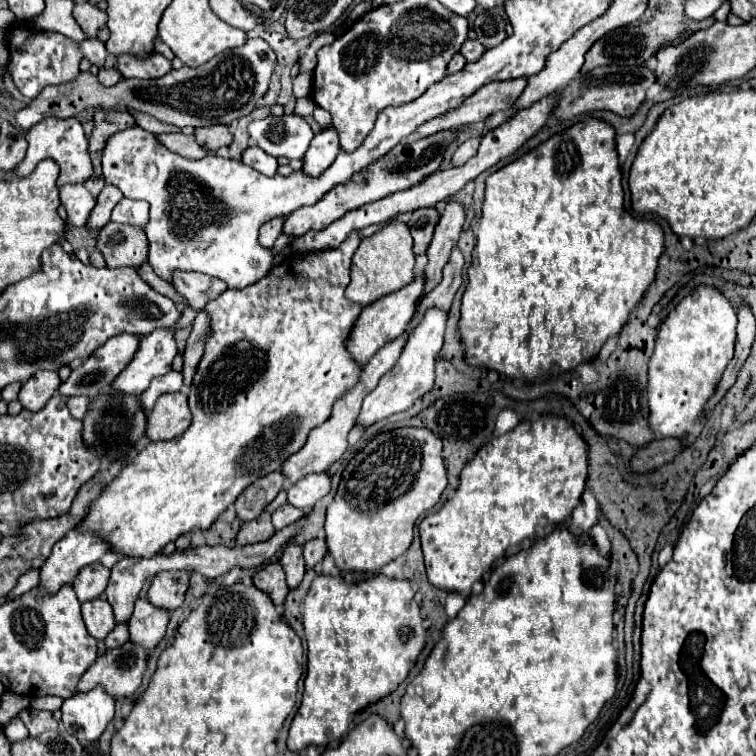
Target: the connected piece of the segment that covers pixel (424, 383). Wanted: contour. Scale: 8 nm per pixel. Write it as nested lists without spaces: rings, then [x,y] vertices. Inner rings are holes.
[[[429,308],[429,312],[425,314],[423,322],[411,334],[411,340],[407,342],[407,348],[403,348],[403,356],[399,358],[399,364],[395,364],[395,368],[391,368],[391,372],[387,372],[379,380],[377,388],[365,396],[361,412],[357,416],[357,426],[369,428],[371,424],[375,424],[375,422],[379,422],[383,418],[389,418],[391,414],[409,410],[419,398],[423,398],[433,388],[433,382],[435,382],[435,360],[437,360],[439,350],[443,346],[445,320],[447,320],[447,314],[443,310]]]

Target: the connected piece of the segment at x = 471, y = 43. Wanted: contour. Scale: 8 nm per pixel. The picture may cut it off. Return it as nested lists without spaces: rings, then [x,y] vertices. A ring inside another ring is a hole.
[[[467,40],[467,42],[463,44],[463,48],[461,48],[461,54],[465,56],[467,62],[475,62],[475,60],[479,60],[483,52],[485,52],[485,48],[483,48],[477,40]]]

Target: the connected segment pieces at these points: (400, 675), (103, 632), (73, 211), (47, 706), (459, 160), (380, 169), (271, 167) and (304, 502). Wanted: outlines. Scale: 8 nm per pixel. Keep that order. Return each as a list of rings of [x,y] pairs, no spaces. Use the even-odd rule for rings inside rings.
[[[319,574],[305,598],[303,626],[309,648],[309,662],[303,700],[291,722],[287,738],[287,746],[293,752],[299,752],[311,744],[325,748],[331,742],[341,740],[347,734],[349,722],[359,710],[391,694],[407,678],[419,652],[425,646],[421,606],[415,602],[415,592],[411,590],[409,580],[389,578],[385,574],[375,574],[351,584],[347,584],[343,576]]]
[[[95,598],[95,600],[83,602],[81,612],[83,612],[83,620],[85,620],[89,634],[97,640],[103,640],[115,628],[113,608],[107,600]]]
[[[63,184],[59,188],[61,204],[67,210],[67,224],[83,226],[95,208],[95,196],[85,188],[85,184]]]
[[[58,696],[38,697],[31,701],[30,707],[36,710],[47,710],[54,712],[60,710],[63,699]]]
[[[469,138],[469,140],[465,140],[465,142],[455,150],[455,154],[453,154],[453,158],[451,158],[451,164],[453,164],[453,166],[463,166],[471,156],[475,156],[475,152],[477,152],[477,148],[479,148],[479,140],[481,140],[481,138]]]
[[[461,128],[441,130],[441,132],[433,134],[433,136],[427,136],[423,140],[411,142],[411,144],[397,144],[383,160],[377,160],[371,168],[367,168],[367,172],[359,172],[359,176],[355,176],[355,180],[351,180],[351,184],[339,184],[339,188],[333,188],[331,192],[327,192],[327,196],[323,196],[323,200],[319,200],[319,204],[299,208],[299,212],[293,212],[285,220],[283,232],[299,238],[307,230],[321,230],[321,228],[329,226],[331,222],[345,216],[345,212],[349,212],[349,210],[357,210],[363,204],[381,200],[381,198],[385,198],[389,194],[395,194],[395,192],[401,192],[401,190],[407,190],[411,186],[419,184],[423,178],[427,178],[429,174],[439,170],[439,166],[443,162],[445,148],[451,142],[455,142],[459,132],[461,132]]]
[[[249,146],[243,152],[241,162],[251,166],[251,168],[255,168],[261,174],[267,174],[267,176],[275,176],[275,172],[277,172],[277,160],[273,156],[269,156],[267,152],[259,150],[257,146]]]
[[[307,474],[287,490],[287,498],[293,506],[309,512],[317,500],[331,490],[331,478],[327,474]]]

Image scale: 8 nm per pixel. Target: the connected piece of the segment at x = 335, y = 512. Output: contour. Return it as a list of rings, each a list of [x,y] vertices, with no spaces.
[[[403,426],[377,434],[347,464],[325,520],[329,554],[341,572],[375,574],[407,552],[415,522],[439,502],[447,486],[441,450],[441,438],[427,428]]]

